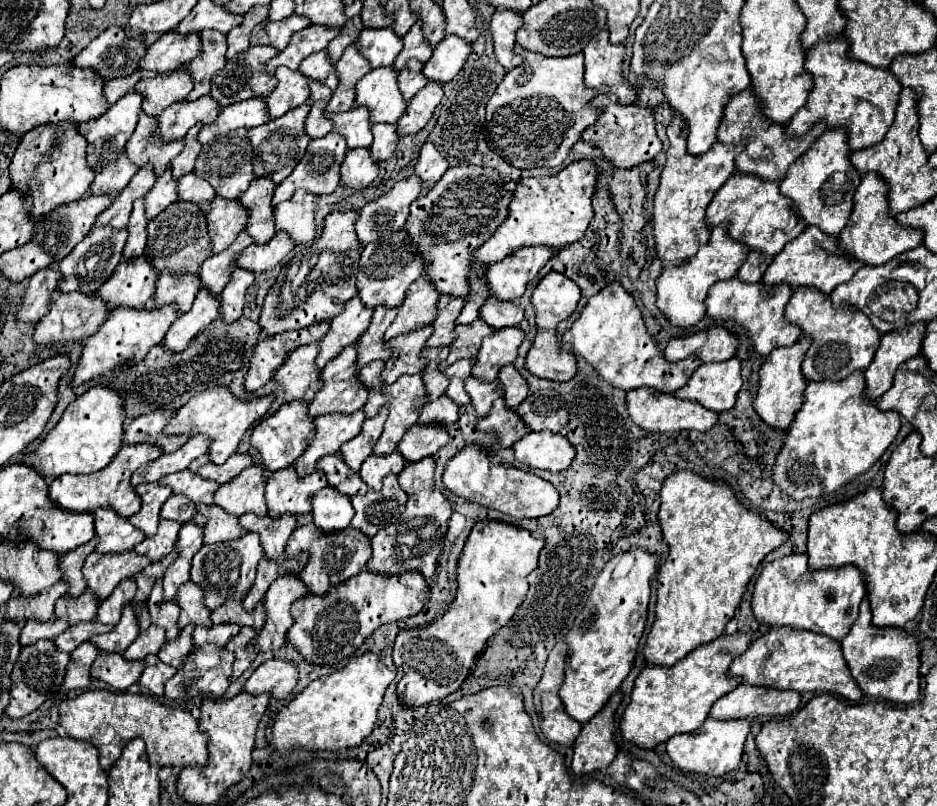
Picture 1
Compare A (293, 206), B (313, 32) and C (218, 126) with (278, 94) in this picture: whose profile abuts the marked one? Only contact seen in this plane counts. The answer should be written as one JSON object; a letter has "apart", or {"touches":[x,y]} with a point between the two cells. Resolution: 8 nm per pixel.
{"A":"apart","B":{"touches":[286,68]},"C":{"touches":[266,108]}}

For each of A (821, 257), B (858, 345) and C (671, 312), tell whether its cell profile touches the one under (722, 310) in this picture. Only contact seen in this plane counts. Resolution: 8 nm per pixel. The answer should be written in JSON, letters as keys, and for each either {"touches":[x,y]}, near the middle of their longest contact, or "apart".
{"A":{"touches":[774,288]},"B":{"touches":[789,320]},"C":{"touches":[709,290]}}

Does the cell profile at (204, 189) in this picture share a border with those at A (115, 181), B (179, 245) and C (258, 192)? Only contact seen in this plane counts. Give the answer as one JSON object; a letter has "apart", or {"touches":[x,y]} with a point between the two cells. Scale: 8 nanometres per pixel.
{"A":"apart","B":{"touches":[194,204]},"C":"apart"}

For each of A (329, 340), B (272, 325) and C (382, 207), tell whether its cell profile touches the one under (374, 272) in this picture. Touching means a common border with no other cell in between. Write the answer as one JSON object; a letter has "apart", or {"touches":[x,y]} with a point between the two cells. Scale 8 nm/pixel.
{"A":{"touches":[363,304]},"B":{"touches":[357,272]},"C":{"touches":[383,237]}}

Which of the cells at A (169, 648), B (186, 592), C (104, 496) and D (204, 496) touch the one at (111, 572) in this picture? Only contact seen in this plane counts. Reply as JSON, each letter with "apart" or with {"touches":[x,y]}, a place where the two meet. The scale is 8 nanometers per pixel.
{"A":"apart","B":"apart","C":"apart","D":"apart"}

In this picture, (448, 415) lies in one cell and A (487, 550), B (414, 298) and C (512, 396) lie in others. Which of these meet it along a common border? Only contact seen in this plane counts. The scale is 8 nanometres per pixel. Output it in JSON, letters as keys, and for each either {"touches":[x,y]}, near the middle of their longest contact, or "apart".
{"A":"apart","B":"apart","C":"apart"}

